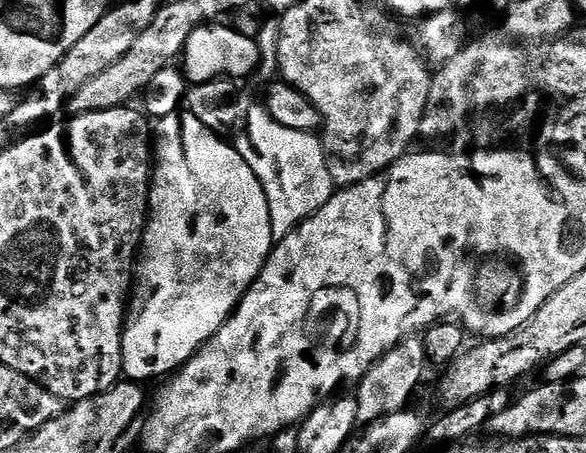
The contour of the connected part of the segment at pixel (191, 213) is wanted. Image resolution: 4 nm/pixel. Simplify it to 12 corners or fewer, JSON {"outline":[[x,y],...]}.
{"outline":[[160,118],[121,368],[180,370],[275,244],[267,195]]}

